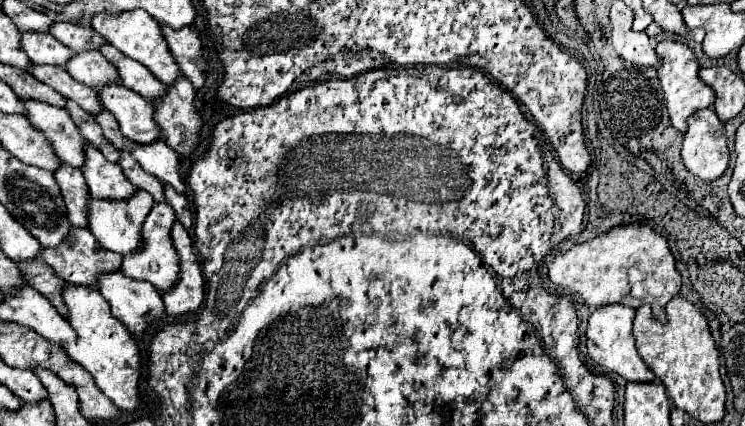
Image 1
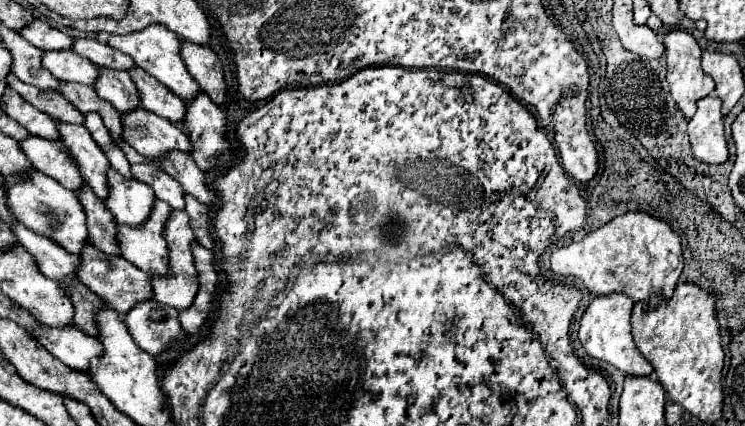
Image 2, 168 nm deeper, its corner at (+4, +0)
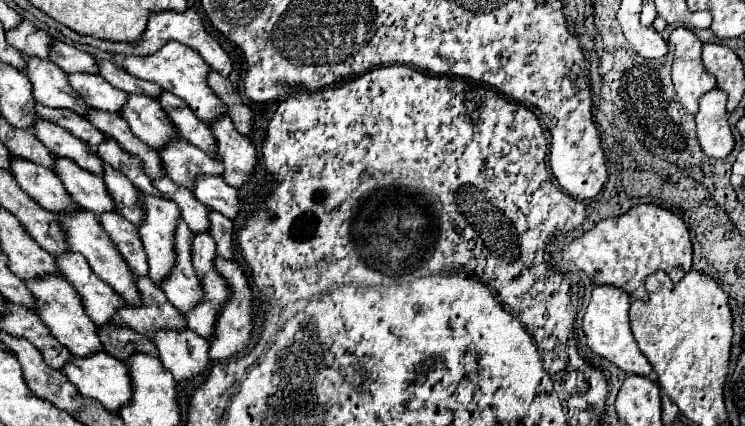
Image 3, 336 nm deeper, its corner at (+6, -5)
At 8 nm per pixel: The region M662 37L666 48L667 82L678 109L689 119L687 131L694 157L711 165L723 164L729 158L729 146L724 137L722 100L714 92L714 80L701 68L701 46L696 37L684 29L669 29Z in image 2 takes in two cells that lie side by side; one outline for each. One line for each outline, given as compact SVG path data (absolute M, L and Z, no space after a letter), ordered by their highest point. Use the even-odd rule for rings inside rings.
M669 29L662 36L667 57L667 82L670 85L671 96L678 109L682 110L687 119L694 117L698 100L715 91L715 82L701 68L702 49L692 33L684 29Z
M713 92L698 100L694 117L689 119L688 134L694 157L701 162L719 165L729 158L728 144L724 137L724 118L721 111L722 100Z

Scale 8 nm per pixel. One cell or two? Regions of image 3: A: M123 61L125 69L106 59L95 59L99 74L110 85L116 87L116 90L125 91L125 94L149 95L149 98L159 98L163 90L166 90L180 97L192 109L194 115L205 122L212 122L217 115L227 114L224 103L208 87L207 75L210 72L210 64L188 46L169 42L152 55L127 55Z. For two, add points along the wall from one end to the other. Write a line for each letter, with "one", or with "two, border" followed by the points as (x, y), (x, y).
A: two, border (124, 70), (139, 78), (153, 81), (163, 89)

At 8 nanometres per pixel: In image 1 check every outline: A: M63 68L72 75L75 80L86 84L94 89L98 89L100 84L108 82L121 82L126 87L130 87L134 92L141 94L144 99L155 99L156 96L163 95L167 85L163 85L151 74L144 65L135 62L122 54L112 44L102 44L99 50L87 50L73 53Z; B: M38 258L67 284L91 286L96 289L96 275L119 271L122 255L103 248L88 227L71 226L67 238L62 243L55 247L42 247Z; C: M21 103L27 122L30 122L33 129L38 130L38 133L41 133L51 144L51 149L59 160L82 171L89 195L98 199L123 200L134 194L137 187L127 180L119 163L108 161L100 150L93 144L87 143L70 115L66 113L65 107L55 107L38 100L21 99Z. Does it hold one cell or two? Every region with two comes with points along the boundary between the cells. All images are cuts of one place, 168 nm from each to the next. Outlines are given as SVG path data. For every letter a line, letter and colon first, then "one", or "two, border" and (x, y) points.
A: two, border (99, 50), (101, 55), (116, 70), (120, 81)
B: one
C: two, border (86, 143), (82, 145), (82, 164), (78, 167)

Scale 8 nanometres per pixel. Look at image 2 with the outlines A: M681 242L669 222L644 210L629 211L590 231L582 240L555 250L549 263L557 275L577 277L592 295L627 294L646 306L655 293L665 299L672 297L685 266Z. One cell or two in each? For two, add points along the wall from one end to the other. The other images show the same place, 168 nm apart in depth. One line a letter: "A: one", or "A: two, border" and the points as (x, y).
A: one

